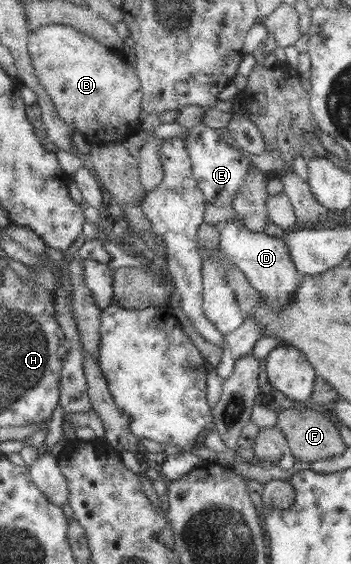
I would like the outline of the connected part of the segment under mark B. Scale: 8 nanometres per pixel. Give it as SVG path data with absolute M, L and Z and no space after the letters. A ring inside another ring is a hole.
M55 22L31 31L28 47L30 48L30 55L32 58L32 65L34 66L34 70L38 74L38 78L42 82L43 86L47 89L47 92L51 95L55 106L57 107L58 113L69 126L74 126L74 132L78 132L79 134L83 135L87 142L89 140L99 140L99 142L113 142L113 144L117 144L117 142L125 142L125 140L127 140L131 134L142 128L142 122L140 120L140 115L143 111L142 100L144 97L142 82L138 78L136 68L130 66L129 62L127 61L125 53L122 53L115 48L109 48L107 45L104 45L98 40L95 40L94 37L89 36L86 32L73 28L71 25L59 24Z

